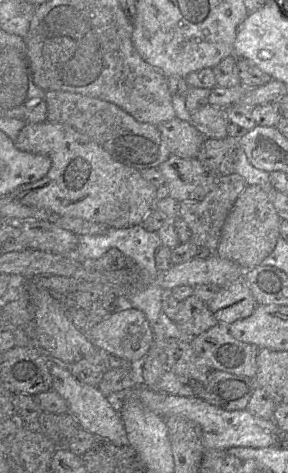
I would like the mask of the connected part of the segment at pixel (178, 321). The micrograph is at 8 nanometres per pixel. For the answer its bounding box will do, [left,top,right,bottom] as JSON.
[174,295,218,338]

